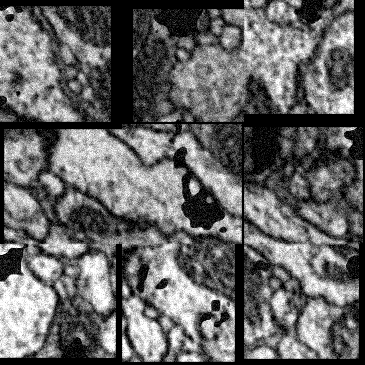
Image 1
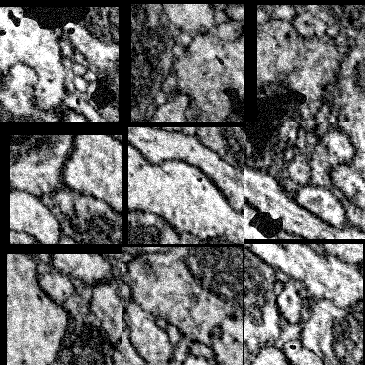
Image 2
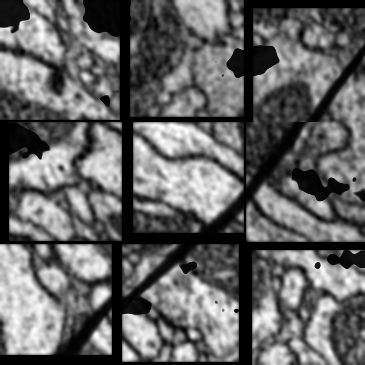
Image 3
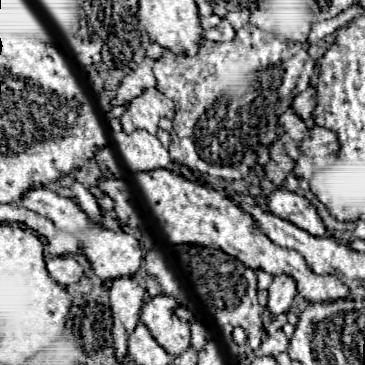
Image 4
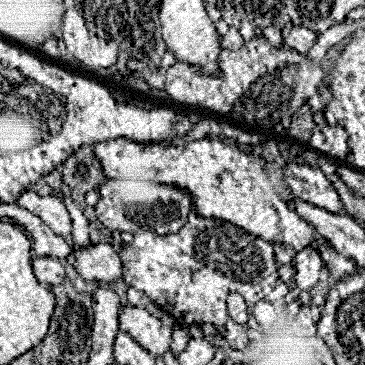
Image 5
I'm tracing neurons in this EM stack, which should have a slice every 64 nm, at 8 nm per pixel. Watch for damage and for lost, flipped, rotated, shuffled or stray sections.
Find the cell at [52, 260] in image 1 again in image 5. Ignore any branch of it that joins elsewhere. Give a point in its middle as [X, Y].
[50, 271]

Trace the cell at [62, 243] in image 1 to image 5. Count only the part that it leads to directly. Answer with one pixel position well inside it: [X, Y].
[101, 263]

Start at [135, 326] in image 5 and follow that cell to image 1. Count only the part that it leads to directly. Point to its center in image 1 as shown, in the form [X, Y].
[147, 337]

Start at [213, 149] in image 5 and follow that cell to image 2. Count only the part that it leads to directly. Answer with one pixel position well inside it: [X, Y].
[101, 167]

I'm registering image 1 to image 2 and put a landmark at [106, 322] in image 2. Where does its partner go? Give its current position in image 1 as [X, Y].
[94, 305]

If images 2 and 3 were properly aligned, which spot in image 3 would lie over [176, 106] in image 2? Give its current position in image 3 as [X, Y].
[186, 106]

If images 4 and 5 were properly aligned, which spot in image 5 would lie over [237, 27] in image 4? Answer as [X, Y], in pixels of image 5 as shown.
[243, 36]

